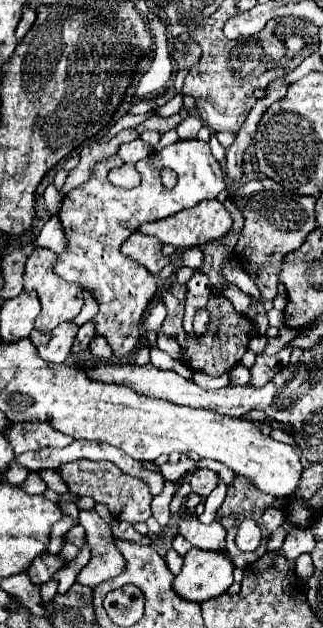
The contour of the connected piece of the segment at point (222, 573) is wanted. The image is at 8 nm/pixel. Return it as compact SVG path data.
M193 548L185 560L181 574L173 580L175 592L185 600L203 600L215 598L233 582L233 562L227 552L205 552Z

